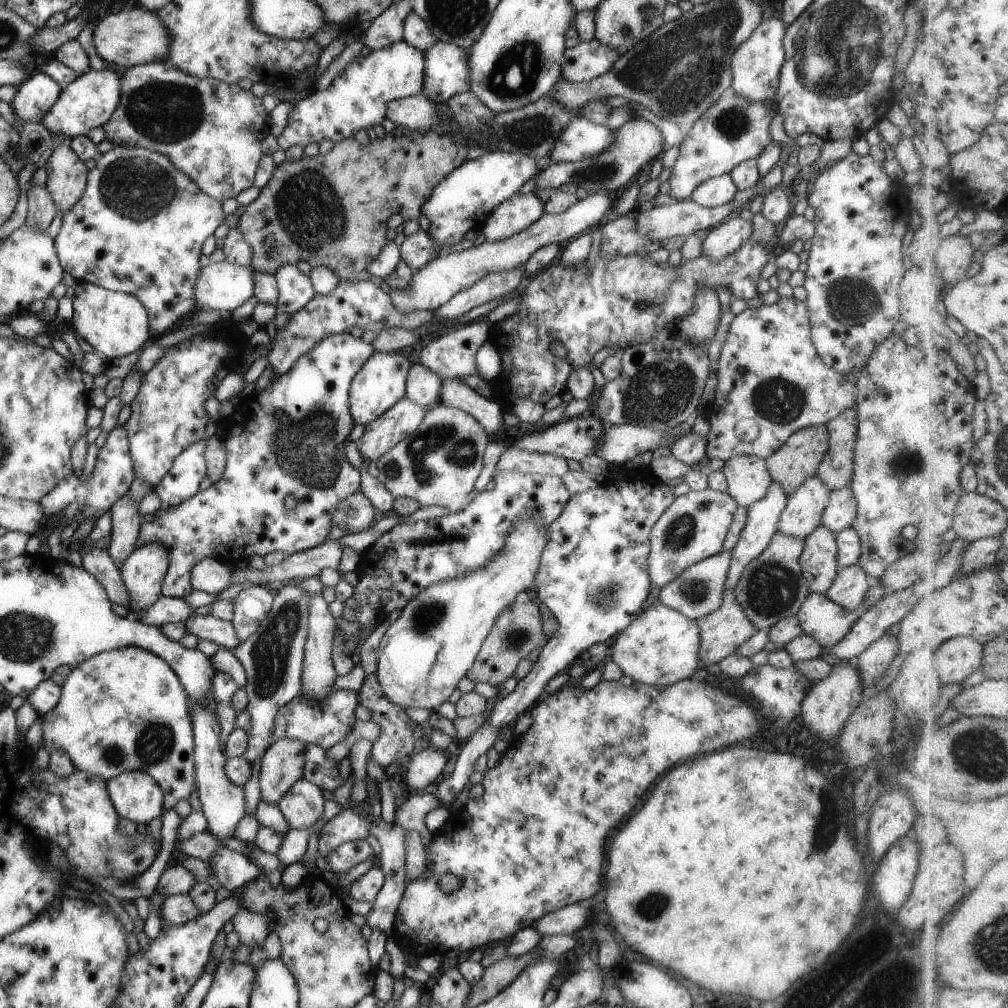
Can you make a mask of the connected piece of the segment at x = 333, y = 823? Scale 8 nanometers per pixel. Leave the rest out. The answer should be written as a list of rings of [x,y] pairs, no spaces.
[[[346,808],[332,817],[319,836],[319,854],[323,857],[336,850],[345,842],[366,839],[370,836],[368,821],[362,818],[356,810]]]

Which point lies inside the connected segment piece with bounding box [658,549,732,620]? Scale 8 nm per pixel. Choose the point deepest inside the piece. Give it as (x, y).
(698, 591)

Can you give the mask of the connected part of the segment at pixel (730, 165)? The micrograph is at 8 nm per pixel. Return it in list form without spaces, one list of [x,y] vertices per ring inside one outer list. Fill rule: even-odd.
[[[729,89],[686,131],[685,139],[679,146],[679,156],[671,168],[671,174],[667,180],[670,186],[668,194],[678,198],[678,200],[690,199],[691,194],[695,188],[698,188],[699,184],[729,173],[742,161],[760,156],[762,150],[766,148],[766,144],[772,142],[770,122],[774,116],[774,110],[766,102],[754,104],[752,100],[746,100],[738,92]]]

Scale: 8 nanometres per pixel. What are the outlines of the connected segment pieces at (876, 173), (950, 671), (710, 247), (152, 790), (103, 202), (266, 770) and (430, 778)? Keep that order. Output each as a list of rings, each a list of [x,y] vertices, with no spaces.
[[[850,151],[848,156],[845,156],[842,160],[836,161],[821,170],[820,175],[814,182],[813,188],[809,188],[807,199],[808,204],[814,207],[815,210],[815,218],[813,220],[815,233],[811,238],[812,245],[807,259],[808,268],[805,271],[803,287],[807,294],[805,303],[806,308],[808,308],[810,338],[812,338],[812,344],[814,344],[816,352],[818,352],[818,356],[824,360],[824,364],[828,364],[832,370],[836,370],[836,372],[840,372],[843,375],[854,374],[858,376],[859,372],[864,370],[864,364],[868,362],[876,347],[882,344],[893,333],[894,325],[902,320],[899,284],[909,267],[904,247],[915,223],[915,211],[911,208],[909,192],[905,191],[904,179],[898,180],[900,172],[897,169],[897,164],[897,161],[883,163],[880,160],[876,160],[876,158],[872,158],[871,155],[858,156],[855,152]]]
[[[958,637],[940,647],[940,676],[944,684],[962,684],[985,667],[985,645],[970,637]]]
[[[738,216],[719,223],[711,229],[710,234],[702,242],[702,253],[712,262],[720,262],[724,256],[736,252],[742,244],[751,238],[753,224]]]
[[[142,771],[122,772],[107,782],[110,800],[114,803],[114,808],[118,814],[125,819],[132,820],[141,828],[147,828],[147,825],[153,818],[163,815],[164,793],[158,786],[157,780]]]
[[[113,146],[109,152],[98,155],[97,166],[94,166],[92,170],[87,172],[87,185],[80,200],[77,200],[76,204],[63,214],[62,225],[55,239],[56,254],[58,255],[60,266],[62,266],[64,272],[70,273],[76,281],[88,281],[111,291],[136,296],[146,308],[152,333],[162,335],[162,332],[172,328],[174,324],[180,325],[197,311],[194,290],[198,274],[203,268],[202,264],[200,264],[202,244],[204,244],[204,240],[208,236],[214,234],[218,226],[225,222],[227,215],[222,210],[222,203],[202,192],[198,184],[192,178],[186,176],[184,172],[180,172],[167,156],[142,147]]]
[[[278,739],[262,755],[259,773],[261,800],[277,803],[293,784],[303,778],[308,743]]]
[[[434,748],[417,749],[410,757],[407,769],[401,772],[402,780],[410,788],[424,793],[426,788],[436,783],[438,776],[441,776],[446,766],[447,753]]]

